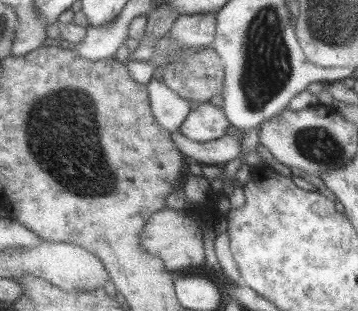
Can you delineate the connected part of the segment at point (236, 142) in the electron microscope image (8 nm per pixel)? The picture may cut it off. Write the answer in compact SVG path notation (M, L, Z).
M179 130L173 131L169 136L174 142L174 147L183 156L194 159L200 165L220 166L234 158L244 158L248 166L260 165L261 158L256 150L253 149L252 151L247 151L247 153L241 153L241 135L243 132L242 130L239 130L239 132L237 136L230 136L230 134L225 133L218 139L212 139L212 141L205 141L204 143L188 139Z

